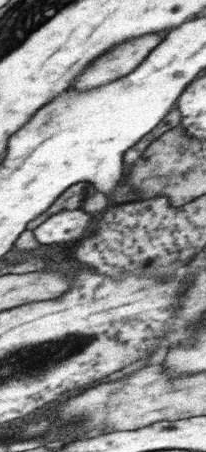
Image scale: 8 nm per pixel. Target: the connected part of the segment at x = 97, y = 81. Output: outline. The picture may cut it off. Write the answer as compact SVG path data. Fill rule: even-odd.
M151 33L135 41L127 41L119 47L113 47L113 53L111 51L103 53L86 67L79 79L76 79L74 88L77 91L79 89L89 91L129 75L139 63L145 61L147 53L151 53L153 47L159 43L161 43L161 37L157 33Z

